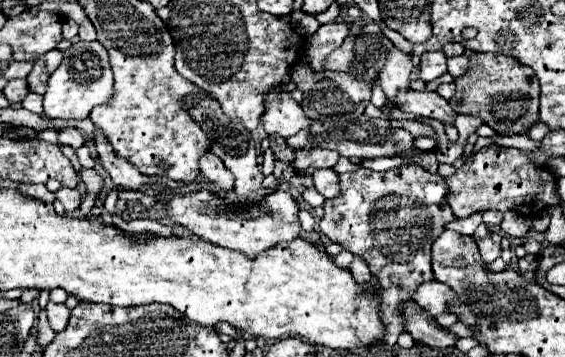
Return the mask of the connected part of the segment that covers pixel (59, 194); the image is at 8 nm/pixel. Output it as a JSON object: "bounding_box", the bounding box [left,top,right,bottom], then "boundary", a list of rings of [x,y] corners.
{"bounding_box":[55,188,81,212],"boundary":[[[59,188],[55,192],[55,198],[65,206],[67,212],[73,212],[81,204],[81,194],[77,190],[71,190],[71,188]]]}

